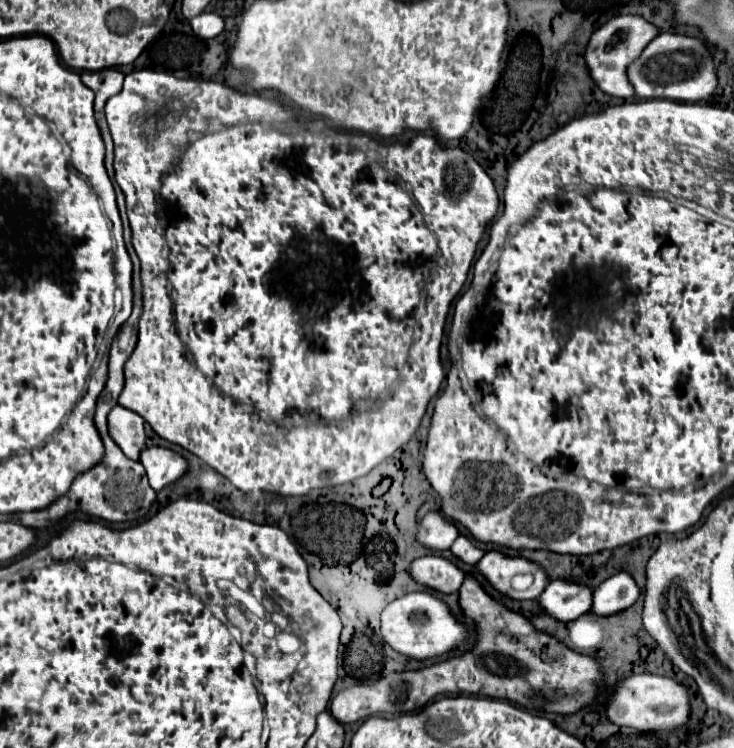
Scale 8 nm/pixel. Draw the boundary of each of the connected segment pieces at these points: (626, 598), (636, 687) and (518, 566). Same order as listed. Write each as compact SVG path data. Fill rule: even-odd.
M618 572L612 578L604 580L594 590L592 612L598 616L610 616L630 608L640 596L636 580L628 572Z
M638 674L624 678L606 708L606 716L618 726L630 726L640 732L660 732L660 730L678 730L690 720L690 692L684 684L654 674Z
M492 550L476 566L498 592L516 600L538 598L548 586L546 570L522 556L506 556L504 552Z

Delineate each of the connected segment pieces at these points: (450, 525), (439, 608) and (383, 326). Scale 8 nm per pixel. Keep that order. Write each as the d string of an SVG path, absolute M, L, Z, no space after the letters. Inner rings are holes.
M430 510L422 518L422 522L420 522L420 528L418 528L418 536L416 538L426 548L446 550L458 538L458 526L452 520L444 518L442 512Z
M428 590L406 594L386 606L380 616L382 620L382 634L386 642L400 654L412 660L432 660L448 654L450 650L458 648L460 644L468 642L468 626L460 622L448 608L444 600L434 596Z
M136 70L126 76L122 92L106 102L106 118L114 140L116 182L124 196L130 198L126 208L134 230L132 244L142 262L144 286L144 314L140 318L138 346L124 370L126 386L118 404L140 414L160 438L202 458L240 492L250 494L264 490L281 496L298 496L314 488L340 486L366 476L376 464L390 458L414 436L428 402L438 394L446 378L442 374L440 346L450 304L466 284L476 248L486 226L496 216L500 200L492 178L462 148L444 148L428 134L416 134L408 144L383 144L356 132L310 132L309 128L296 128L309 126L293 107L282 106L278 98L240 92L220 82L180 80L168 72ZM186 137L189 142L172 164L174 148L182 146ZM426 282L428 290L424 290L424 294L432 296L424 300L426 306L422 306L422 310L416 310L422 302L422 286Z

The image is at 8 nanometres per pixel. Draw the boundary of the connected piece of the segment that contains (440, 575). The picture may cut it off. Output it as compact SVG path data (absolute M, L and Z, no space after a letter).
M428 554L414 560L410 574L416 582L442 594L458 592L464 580L464 572L450 558L442 558L436 554Z

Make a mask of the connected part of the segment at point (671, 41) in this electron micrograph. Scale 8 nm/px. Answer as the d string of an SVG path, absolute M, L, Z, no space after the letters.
M664 32L654 38L640 58L630 66L630 82L640 98L668 98L676 102L700 102L712 96L718 88L716 60L708 44L700 38Z

